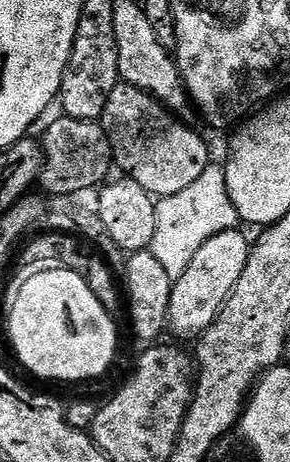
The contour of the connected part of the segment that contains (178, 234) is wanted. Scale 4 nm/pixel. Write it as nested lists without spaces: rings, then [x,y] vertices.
[[[212,164],[201,172],[201,177],[194,184],[189,184],[177,196],[165,196],[155,203],[157,228],[153,232],[153,240],[149,247],[153,256],[165,268],[172,280],[180,278],[185,268],[189,268],[193,255],[209,240],[209,236],[217,236],[217,232],[236,229],[241,219],[233,200],[229,196],[227,171],[222,165]]]

